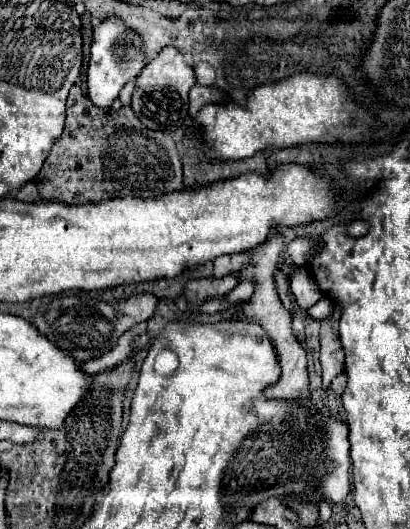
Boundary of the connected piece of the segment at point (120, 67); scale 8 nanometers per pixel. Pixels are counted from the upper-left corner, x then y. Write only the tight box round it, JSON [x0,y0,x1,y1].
[87,17,145,107]

